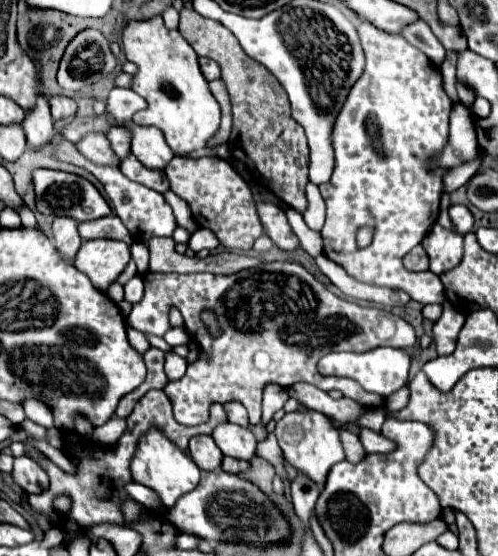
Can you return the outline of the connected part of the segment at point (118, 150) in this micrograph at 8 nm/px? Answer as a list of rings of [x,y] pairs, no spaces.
[[[109,128],[107,130],[107,140],[111,142],[111,148],[117,156],[125,156],[131,152],[131,134],[123,128]]]

